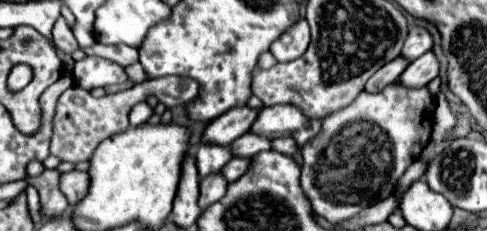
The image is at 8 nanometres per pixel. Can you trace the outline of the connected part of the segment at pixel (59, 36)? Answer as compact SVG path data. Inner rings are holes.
M59 17L55 27L53 27L53 41L55 41L55 47L59 47L65 55L71 55L73 51L79 49L75 37L73 37L73 31L67 27L65 19Z

